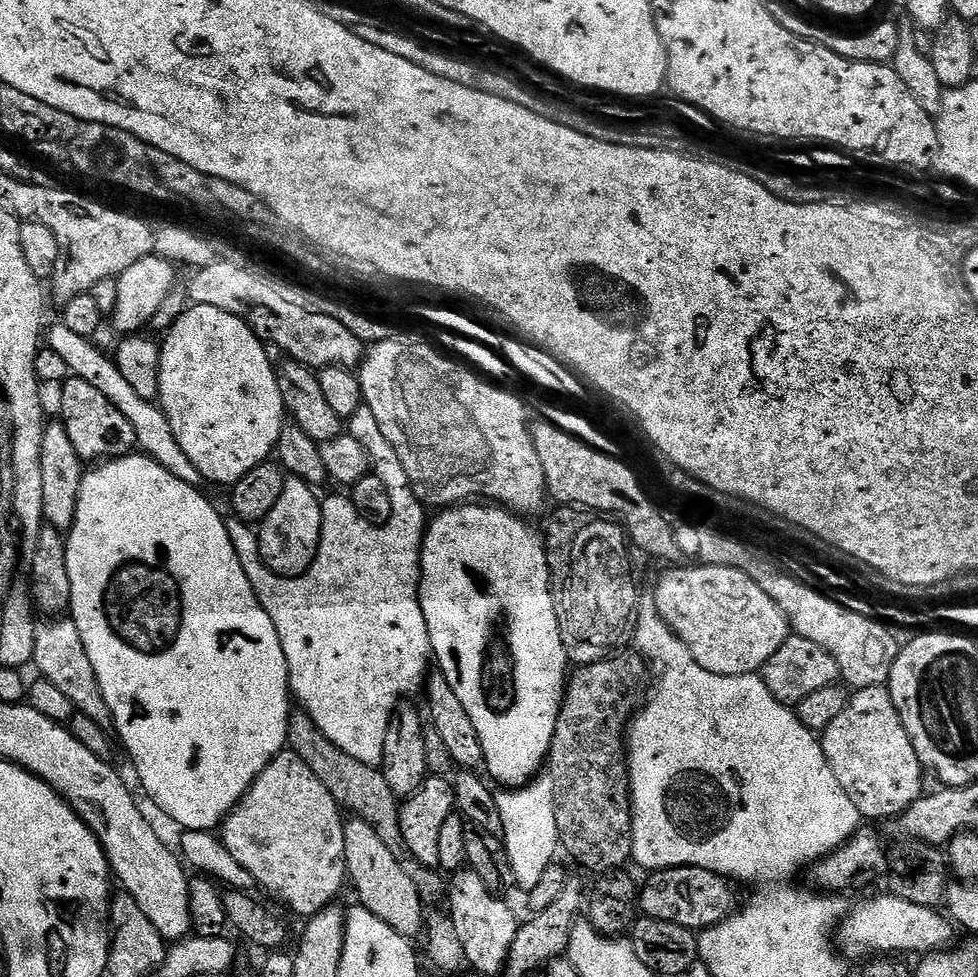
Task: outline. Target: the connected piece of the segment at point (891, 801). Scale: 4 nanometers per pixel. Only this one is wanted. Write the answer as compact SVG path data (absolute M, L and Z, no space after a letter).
M887 687L853 691L846 710L842 710L842 714L838 714L838 718L834 718L834 722L824 728L822 743L826 762L830 762L834 778L838 778L838 786L846 790L846 798L854 802L865 821L888 820L891 816L892 819L899 818L925 791L924 784L920 781L922 765L914 750L914 742L910 742L910 734L906 734L906 726L902 726L902 718L890 698Z

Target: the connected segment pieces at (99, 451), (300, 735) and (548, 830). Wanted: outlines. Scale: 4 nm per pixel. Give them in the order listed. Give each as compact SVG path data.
M75 375L64 381L59 392L61 416L59 419L81 461L103 462L129 455L130 449L136 443L134 426L130 426L130 422L126 422L126 418L122 418L118 410L114 410L106 394L101 394L95 386L90 386L90 382L82 382L82 378Z
M303 710L293 711L288 717L286 746L290 752L298 755L298 758L310 767L314 776L318 778L318 782L325 786L326 790L329 790L331 797L341 809L350 810L352 812L350 814L355 819L366 822L375 830L378 838L390 850L390 854L400 861L402 870L409 875L410 882L418 890L420 900L426 906L439 905L447 895L447 881L437 869L406 858L407 848L401 838L400 804L380 770L375 765L360 762L356 758L351 758L350 754L346 754L345 751L339 750L338 746L334 746L318 730L316 723Z
M522 786L511 790L501 791L497 795L496 809L499 814L501 835L504 836L504 857L507 869L515 882L529 894L549 870L549 862L559 849L557 822L554 817L553 796L549 791L540 792L533 786Z

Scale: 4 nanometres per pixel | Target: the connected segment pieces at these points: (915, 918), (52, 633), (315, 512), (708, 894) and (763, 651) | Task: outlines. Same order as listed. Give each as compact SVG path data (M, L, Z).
M891 894L864 900L856 909L849 911L838 924L838 948L845 957L869 954L904 954L900 952L941 951L953 943L954 924L943 911L926 906L914 906Z
M44 618L35 625L34 652L32 664L39 675L53 686L58 686L66 698L70 698L73 709L79 715L90 718L98 725L109 723L108 707L102 698L102 690L98 686L98 678L94 674L94 666L90 666L90 658L86 654L86 646L82 646L82 638L78 634L78 626L71 618Z
M288 478L284 489L274 502L274 510L259 525L258 551L264 567L275 572L277 576L300 576L314 562L320 545L322 530L321 501L316 500L313 487L309 484Z
M661 868L653 871L649 876L652 877L645 884L642 884L638 892L638 908L639 911L644 911L641 913L647 919L674 922L674 926L703 930L720 924L727 916L731 916L737 907L736 892L732 889L735 887L725 877L708 870L701 868Z
M713 564L699 566L672 566L660 576L656 584L656 593L651 603L660 619L670 626L672 633L690 650L690 654L710 674L723 676L747 676L756 674L764 667L764 663L782 646L782 642L790 635L788 619L778 610L778 606L758 586L758 582L743 568L727 568Z

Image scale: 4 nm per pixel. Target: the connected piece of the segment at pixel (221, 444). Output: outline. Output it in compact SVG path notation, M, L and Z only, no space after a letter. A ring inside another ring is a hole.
M192 304L188 311L180 315L178 322L174 322L174 326L168 329L163 337L160 344L160 394L158 403L161 410L166 414L168 429L171 430L172 437L176 439L177 446L180 447L185 458L201 472L209 485L225 484L225 486L231 486L237 484L242 478L242 474L250 474L250 470L254 470L254 466L265 463L275 453L278 434L284 429L286 423L282 390L278 390L274 361L268 357L268 348L264 341L252 333L252 328L245 320L234 314L226 314L226 310L214 310L214 306Z

